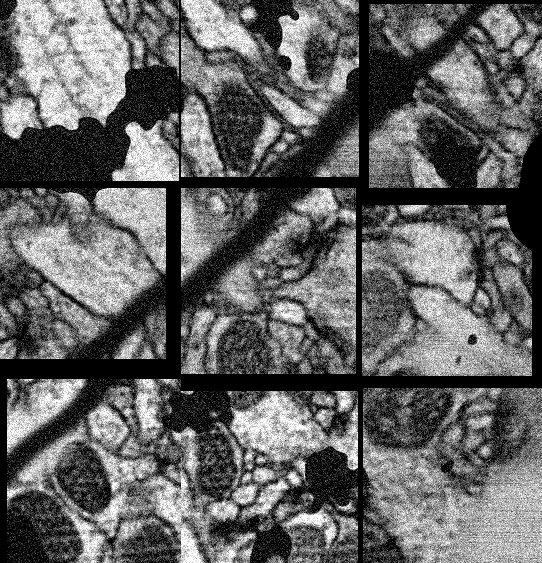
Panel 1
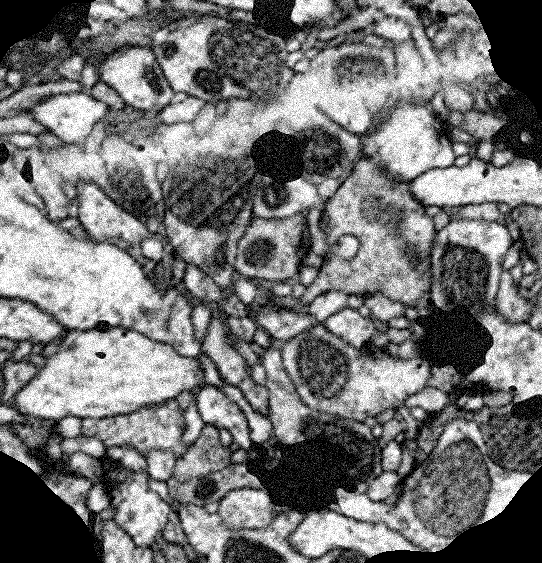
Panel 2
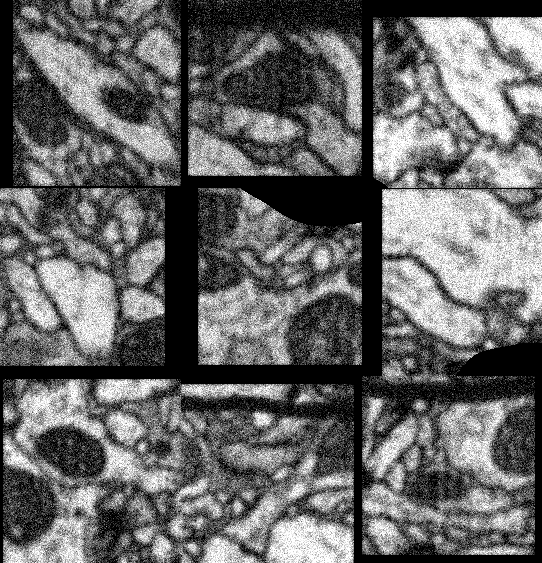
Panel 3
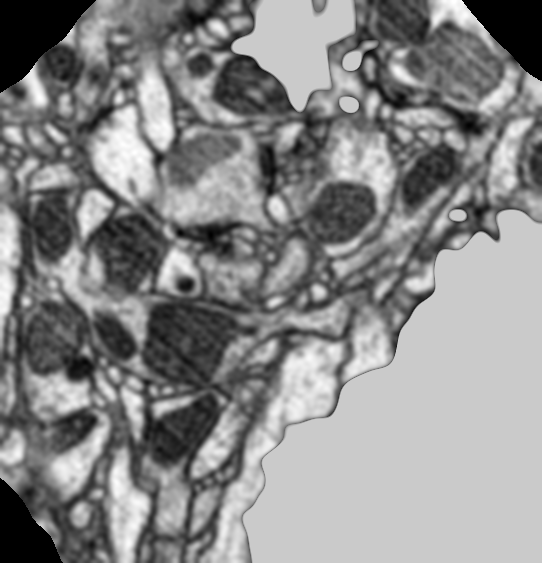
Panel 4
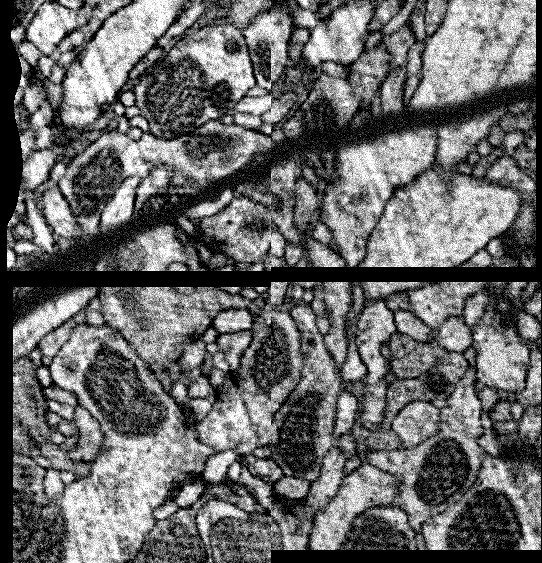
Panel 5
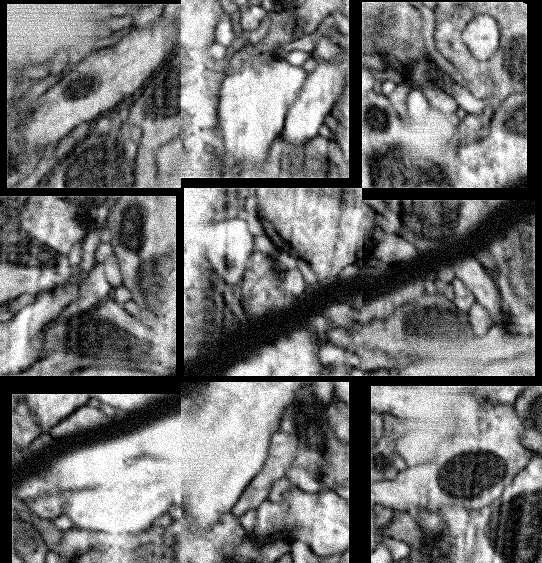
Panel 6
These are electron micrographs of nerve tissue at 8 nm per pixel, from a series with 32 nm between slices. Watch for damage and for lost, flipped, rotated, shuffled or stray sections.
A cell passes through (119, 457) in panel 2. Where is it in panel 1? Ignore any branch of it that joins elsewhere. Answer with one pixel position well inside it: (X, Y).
(65, 335)

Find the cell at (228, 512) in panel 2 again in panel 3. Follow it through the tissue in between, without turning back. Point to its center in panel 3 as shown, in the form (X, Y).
(125, 429)

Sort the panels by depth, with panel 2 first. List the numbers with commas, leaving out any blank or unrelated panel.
2, 5, 1, 4, 6, 3

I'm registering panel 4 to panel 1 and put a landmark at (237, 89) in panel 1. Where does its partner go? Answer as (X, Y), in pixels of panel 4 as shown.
(157, 450)

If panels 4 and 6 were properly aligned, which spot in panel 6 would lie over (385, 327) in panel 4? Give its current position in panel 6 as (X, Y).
(287, 387)

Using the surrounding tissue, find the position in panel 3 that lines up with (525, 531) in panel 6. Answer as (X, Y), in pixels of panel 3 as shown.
(17, 507)

